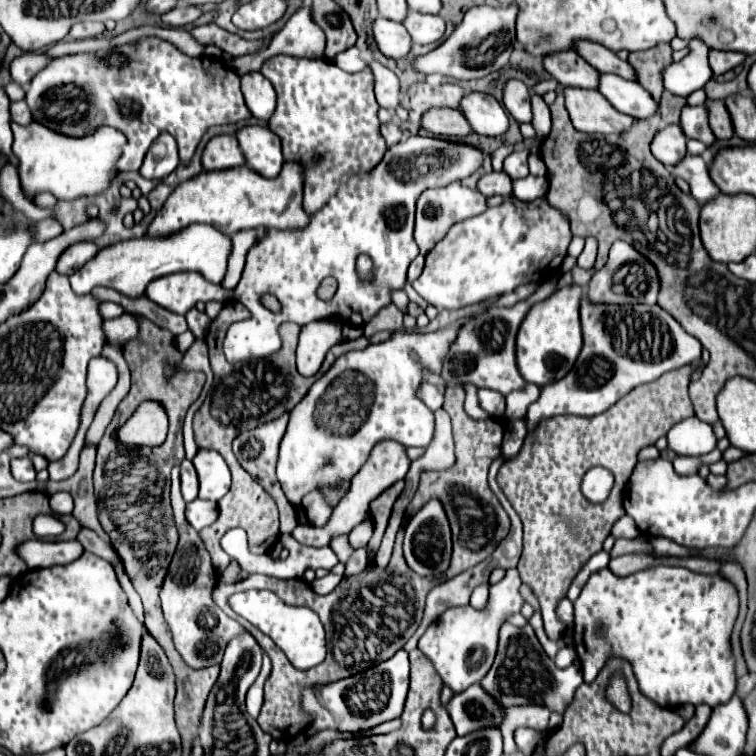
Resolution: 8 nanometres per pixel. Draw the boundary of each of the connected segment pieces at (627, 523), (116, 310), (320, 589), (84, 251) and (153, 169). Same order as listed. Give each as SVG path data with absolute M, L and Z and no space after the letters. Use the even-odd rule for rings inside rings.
M623 516L623 518L619 518L619 520L615 522L611 534L617 536L617 538L637 538L641 532L637 530L635 522L633 522L629 516Z
M105 301L100 304L99 312L104 319L113 319L124 314L125 310L114 302Z
M329 572L329 574L323 576L323 578L315 578L311 584L313 584L313 590L315 590L317 594L329 594L339 582L341 582L341 576Z
M79 242L79 244L73 244L73 246L69 246L61 254L61 258L57 262L57 272L69 276L79 266L83 266L87 260L91 260L97 252L99 252L99 246L95 242Z
M163 134L157 138L157 142L151 144L151 150L147 152L139 174L149 180L163 180L177 168L177 164L177 144L169 134Z

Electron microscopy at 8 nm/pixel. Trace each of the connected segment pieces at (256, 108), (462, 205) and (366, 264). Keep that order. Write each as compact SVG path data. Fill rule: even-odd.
M259 72L241 76L241 90L251 114L259 120L269 120L277 106L277 94L271 82Z
M453 182L453 184L443 186L443 188L425 190L417 200L417 220L415 220L415 242L421 250L421 254L425 256L427 252L431 252L433 246L447 236L449 228L455 222L483 214L483 210L487 210L487 198L477 190L463 186L461 182Z
M359 256L357 258L357 274L359 274L361 280L373 282L373 264L371 264L371 258L367 258L367 256Z

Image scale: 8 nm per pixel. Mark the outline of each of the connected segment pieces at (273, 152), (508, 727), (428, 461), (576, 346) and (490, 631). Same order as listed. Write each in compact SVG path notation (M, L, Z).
M245 126L235 136L247 158L249 168L265 178L275 178L281 172L285 158L277 134L263 126Z
M513 706L513 708L507 708L507 716L505 716L503 726L501 726L505 754L511 754L517 750L514 741L515 728L528 726L545 733L548 730L550 716L551 712L543 706Z
M439 408L435 412L437 420L437 430L431 446L425 450L421 458L411 462L411 468L405 476L405 490L399 496L399 502L409 504L411 498L415 496L415 490L419 486L419 478L427 470L449 470L453 466L453 434L449 430L449 414Z
M565 286L553 292L547 300L533 306L533 310L529 310L529 314L525 316L517 334L517 366L525 382L537 384L539 388L547 386L555 380L561 380L575 364L583 348L583 334L579 322L581 294L581 286Z
M515 568L507 570L505 578L497 584L491 586L489 590L489 602L483 610L475 610L473 606L459 606L459 608L449 608L445 610L435 622L431 622L431 626L427 628L427 632L421 636L419 640L419 650L433 662L437 674L441 676L441 680L445 682L445 686L449 686L455 694L467 690L471 684L477 684L493 666L495 654L497 654L497 644L499 644L499 626L503 626L507 622L509 616L519 614L521 606L523 606L523 596L519 592L521 588L521 576Z

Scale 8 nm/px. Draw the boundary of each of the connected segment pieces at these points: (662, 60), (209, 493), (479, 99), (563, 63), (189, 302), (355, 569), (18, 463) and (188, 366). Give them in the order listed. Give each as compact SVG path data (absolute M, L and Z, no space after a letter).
M659 44L647 52L635 52L637 82L657 100L663 93L663 70L673 62L671 52L669 44Z
M199 450L193 458L193 466L199 476L199 498L219 500L227 494L231 472L227 462L215 450Z
M469 92L461 102L461 110L471 128L481 136L503 136L509 130L505 108L489 94Z
M559 52L543 58L545 70L563 86L597 90L599 88L599 72L585 62L577 52Z
M177 272L151 282L147 286L147 298L165 310L187 314L191 308L195 308L197 302L229 302L233 292L207 282L199 272Z
M359 548L359 550L355 550L355 552L353 552L351 560L347 562L347 566L345 566L345 576L359 574L365 566L367 566L367 556L365 556L365 550L363 550L363 548Z
M13 458L11 460L11 468L13 468L13 476L19 480L19 482L31 482L37 478L37 472L33 468L33 462L29 458Z
M195 340L193 346L185 352L185 358L181 360L179 368L182 371L201 371L205 374L213 374L209 366L209 356L207 356L207 344L205 340Z

